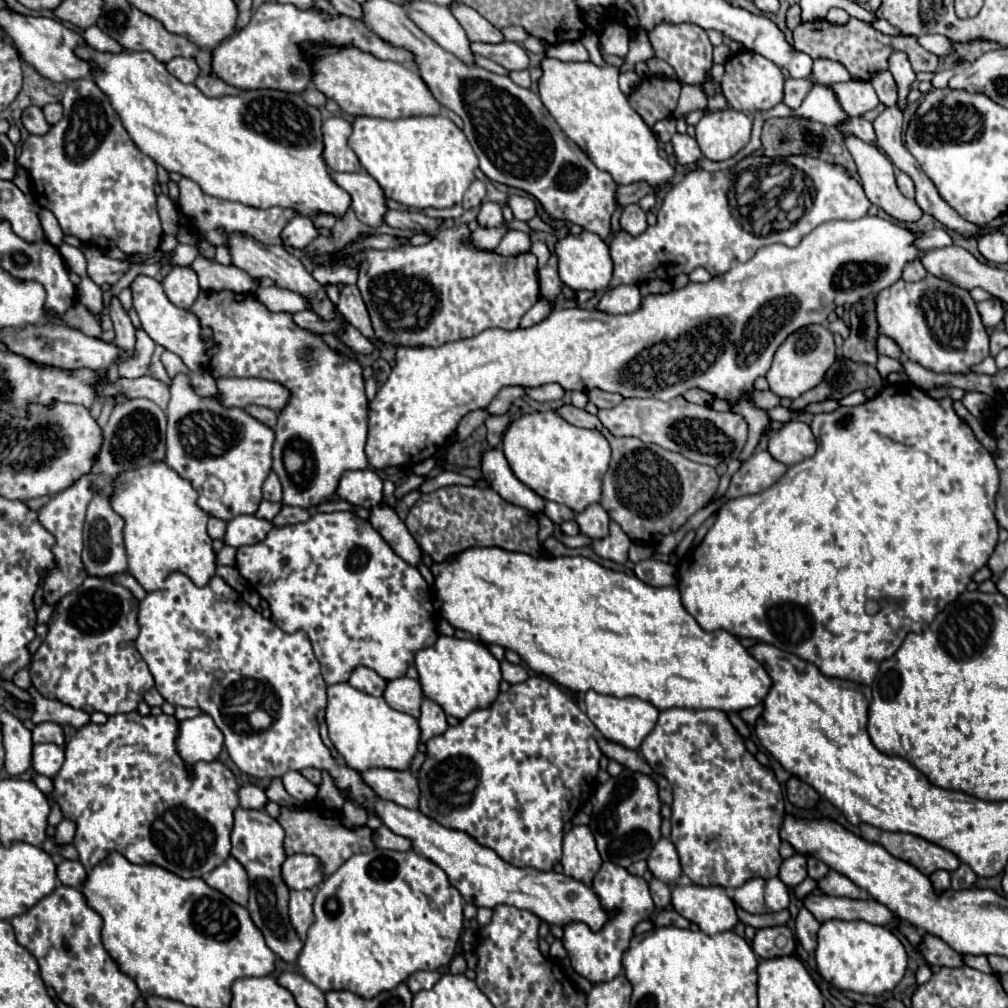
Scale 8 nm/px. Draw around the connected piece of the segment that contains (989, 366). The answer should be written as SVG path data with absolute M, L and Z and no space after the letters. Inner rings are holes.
M991 356L985 358L983 362L979 365L976 365L971 369L972 372L994 375L997 372L997 366L995 364L995 359Z

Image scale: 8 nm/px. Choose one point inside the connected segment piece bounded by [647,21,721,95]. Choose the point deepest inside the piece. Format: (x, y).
(685, 47)

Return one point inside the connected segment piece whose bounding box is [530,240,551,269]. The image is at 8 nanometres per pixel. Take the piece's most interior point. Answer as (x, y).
(539, 249)

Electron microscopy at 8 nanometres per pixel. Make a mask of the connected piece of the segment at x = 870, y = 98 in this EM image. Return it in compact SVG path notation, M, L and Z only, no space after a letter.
M869 81L833 83L833 87L837 87L837 97L841 99L841 105L845 107L845 111L849 111L851 117L863 115L879 105L877 93Z

